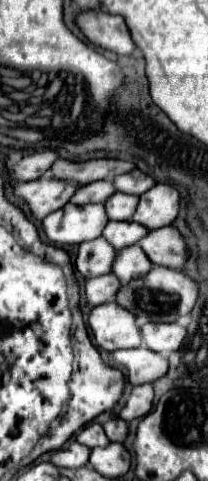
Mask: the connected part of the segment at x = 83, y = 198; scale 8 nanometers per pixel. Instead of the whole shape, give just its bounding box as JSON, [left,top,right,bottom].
[72,181,116,205]

